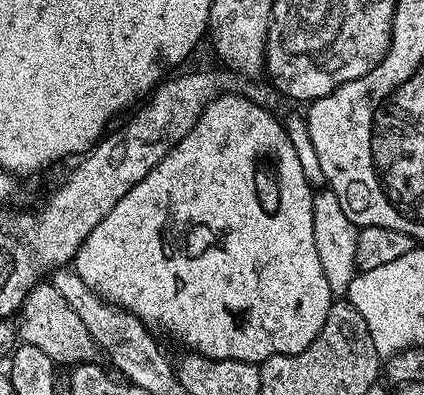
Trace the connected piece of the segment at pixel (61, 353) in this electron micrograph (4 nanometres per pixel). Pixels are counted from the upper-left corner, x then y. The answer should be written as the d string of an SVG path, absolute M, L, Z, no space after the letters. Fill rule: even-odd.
M41 281L33 287L32 291L24 299L18 312L18 335L21 340L37 349L42 349L46 357L50 357L58 365L79 365L91 363L97 358L98 348L92 334L82 325L82 317L74 313L66 305L66 301L58 289L50 281Z

